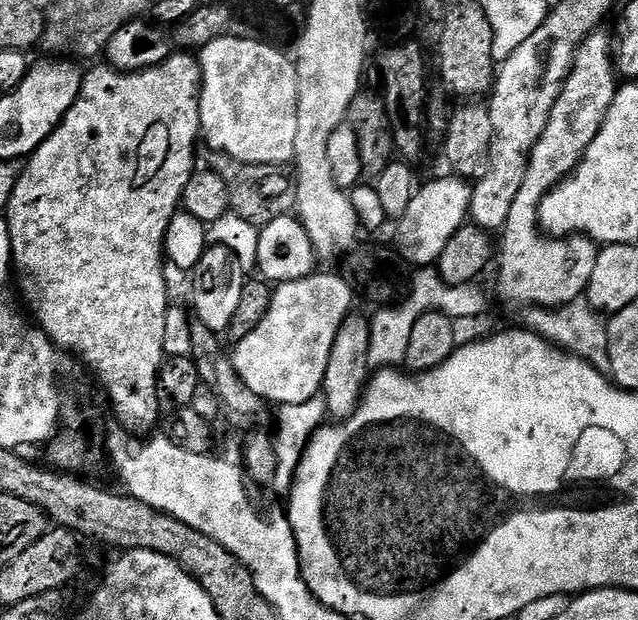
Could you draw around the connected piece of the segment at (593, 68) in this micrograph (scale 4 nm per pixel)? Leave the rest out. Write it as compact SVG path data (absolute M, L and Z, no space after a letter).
M603 29L594 30L579 45L575 52L574 63L562 83L562 91L548 115L548 124L530 153L525 179L521 184L520 192L513 200L507 223L501 230L503 244L497 247L497 263L499 259L499 295L507 303L522 309L558 309L567 304L576 302L586 292L589 281L593 277L593 268L597 265L600 248L595 240L586 237L567 237L562 241L548 241L541 234L538 226L532 225L539 218L539 206L543 198L548 195L558 183L562 183L568 175L574 172L583 154L597 137L609 109L615 101L617 92L617 72L613 62L613 39L603 32Z

